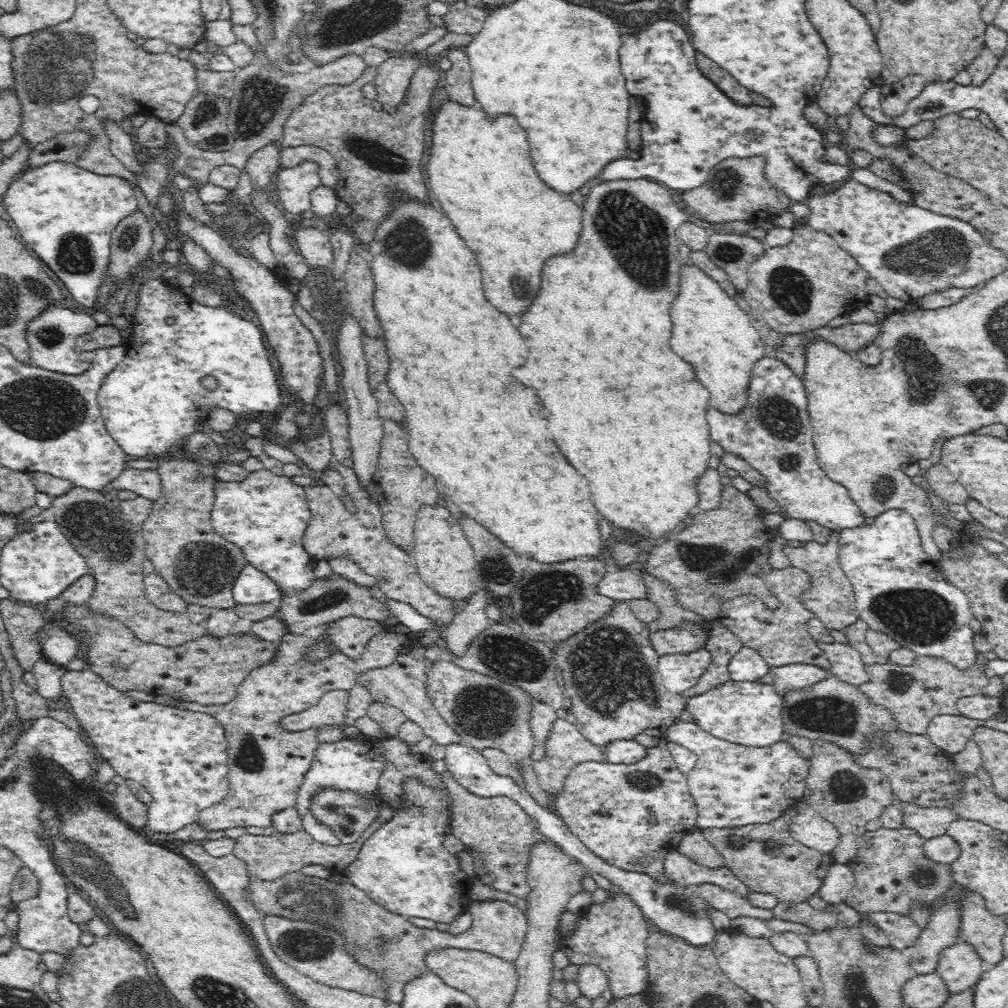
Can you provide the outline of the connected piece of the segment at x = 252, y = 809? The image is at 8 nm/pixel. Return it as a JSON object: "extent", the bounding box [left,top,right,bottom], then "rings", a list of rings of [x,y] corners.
{"extent":[178,623,412,830],"rings":[[[402,623],[393,624],[394,632],[382,632],[376,634],[366,646],[364,653],[358,660],[347,658],[335,645],[330,646],[330,656],[324,660],[316,660],[316,664],[311,664],[310,660],[304,658],[304,652],[310,648],[318,646],[321,639],[312,639],[305,635],[286,634],[283,642],[272,641],[277,651],[275,656],[266,664],[254,667],[246,674],[245,680],[238,686],[237,696],[232,698],[226,704],[208,704],[204,706],[198,702],[178,701],[182,710],[192,712],[201,712],[217,718],[225,730],[227,738],[227,756],[228,756],[228,794],[218,802],[208,808],[198,812],[198,824],[204,830],[226,830],[227,828],[236,828],[237,826],[261,826],[269,827],[270,814],[290,808],[296,800],[296,788],[302,781],[302,775],[306,774],[311,764],[312,755],[314,755],[314,746],[318,740],[318,728],[306,728],[298,732],[290,733],[280,727],[281,719],[288,714],[308,710],[316,705],[322,696],[332,690],[348,691],[356,682],[359,674],[366,670],[383,668],[392,665],[399,656],[401,649],[407,644],[412,631],[404,627]]]}

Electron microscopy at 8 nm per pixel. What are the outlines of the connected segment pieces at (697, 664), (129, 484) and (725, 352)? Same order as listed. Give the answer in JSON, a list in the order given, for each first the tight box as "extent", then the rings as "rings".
[{"extent":[658,649,712,695],"rings":[[[706,649],[660,655],[658,674],[668,692],[680,695],[699,682],[712,660],[711,653]]]},{"extent":[96,469,162,502],"rings":[[[126,469],[96,491],[106,494],[106,490],[113,487],[121,491],[132,491],[136,496],[150,499],[153,502],[160,498],[160,492],[162,492],[160,475],[157,470],[152,469]]]},{"extent":[670,263,768,416],"rings":[[[689,263],[683,265],[681,274],[680,292],[678,292],[678,298],[672,302],[672,308],[670,308],[670,316],[672,316],[672,322],[674,322],[670,346],[682,360],[686,360],[694,368],[694,372],[696,372],[698,380],[704,384],[704,388],[710,390],[710,394],[712,394],[710,406],[716,408],[722,414],[734,416],[741,412],[748,400],[744,388],[748,388],[750,372],[752,372],[752,368],[758,360],[768,355],[768,347],[761,337],[722,338],[722,336],[754,336],[753,320],[748,318],[747,313],[744,314],[733,297],[726,294],[726,291],[722,291],[718,282],[702,273],[702,270],[699,270],[696,266]]]}]

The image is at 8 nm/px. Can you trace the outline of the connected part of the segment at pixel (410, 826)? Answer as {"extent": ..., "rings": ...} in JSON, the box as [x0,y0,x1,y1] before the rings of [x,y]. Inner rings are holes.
{"extent":[346,779,469,924],"rings":[[[410,779],[404,786],[405,798],[411,805],[394,810],[394,816],[362,843],[356,860],[346,869],[348,882],[363,890],[371,900],[384,909],[402,917],[415,916],[449,924],[466,911],[469,903],[468,884],[463,883],[464,874],[460,872],[458,860],[443,847],[445,837],[450,834],[446,824],[446,804],[451,798],[444,789],[428,789],[418,779]]]}

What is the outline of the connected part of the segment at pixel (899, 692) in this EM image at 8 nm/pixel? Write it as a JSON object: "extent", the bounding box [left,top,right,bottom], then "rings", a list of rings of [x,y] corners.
{"extent":[857,651,989,735],"rings":[[[977,651],[975,654],[975,664],[964,670],[945,659],[930,656],[917,656],[912,666],[899,666],[892,662],[868,664],[865,669],[872,679],[857,688],[870,702],[890,710],[900,731],[926,735],[928,724],[934,716],[960,715],[957,701],[963,697],[981,695],[983,688],[989,684],[989,676],[985,672],[988,662],[984,660],[983,653]]]}

